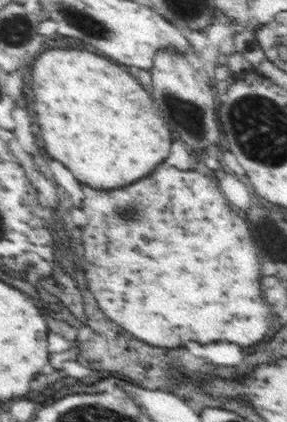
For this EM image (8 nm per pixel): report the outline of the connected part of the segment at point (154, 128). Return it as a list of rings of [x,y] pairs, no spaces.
[[[50,48],[34,62],[34,80],[38,82],[36,110],[40,114],[46,152],[60,160],[80,182],[112,190],[128,186],[142,176],[148,176],[170,154],[170,130],[150,94],[120,66],[86,50]]]

